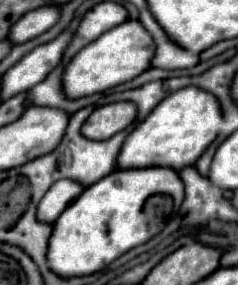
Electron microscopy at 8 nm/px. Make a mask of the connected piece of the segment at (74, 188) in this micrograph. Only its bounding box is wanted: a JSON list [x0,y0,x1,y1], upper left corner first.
[37,179,85,223]

